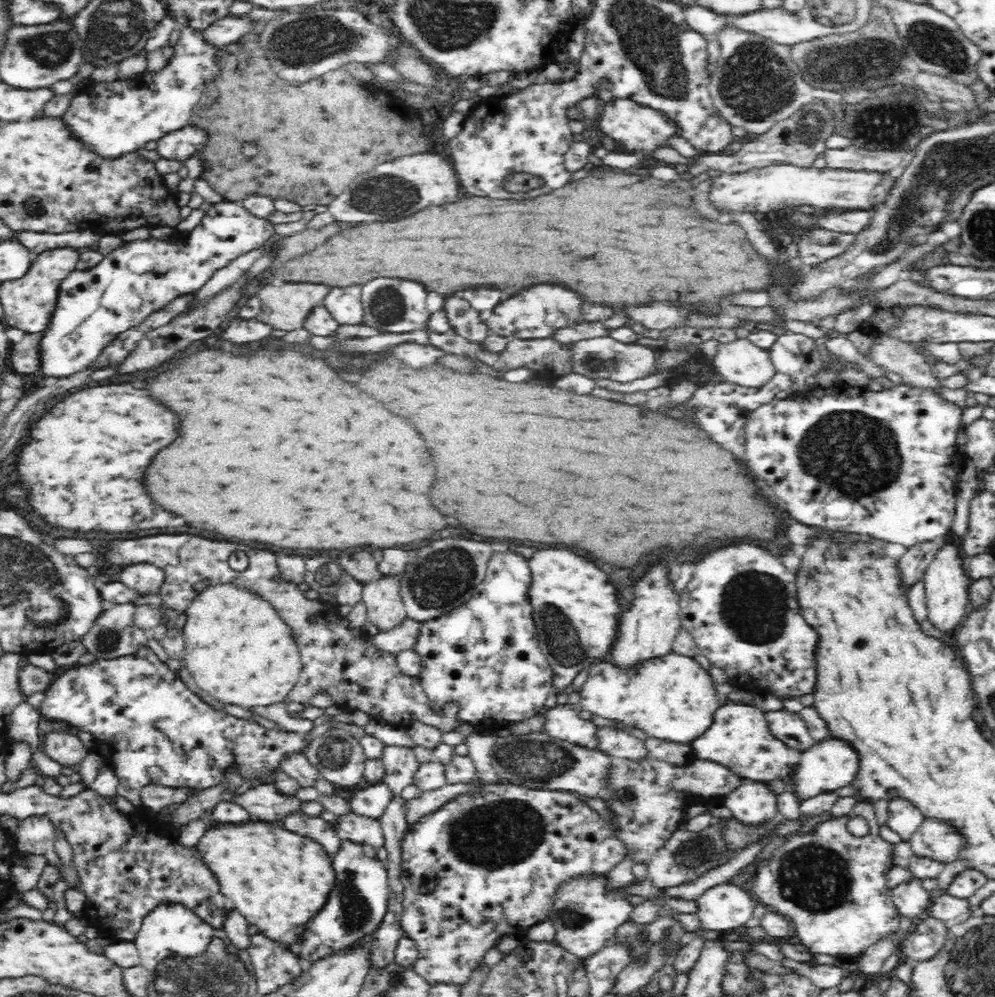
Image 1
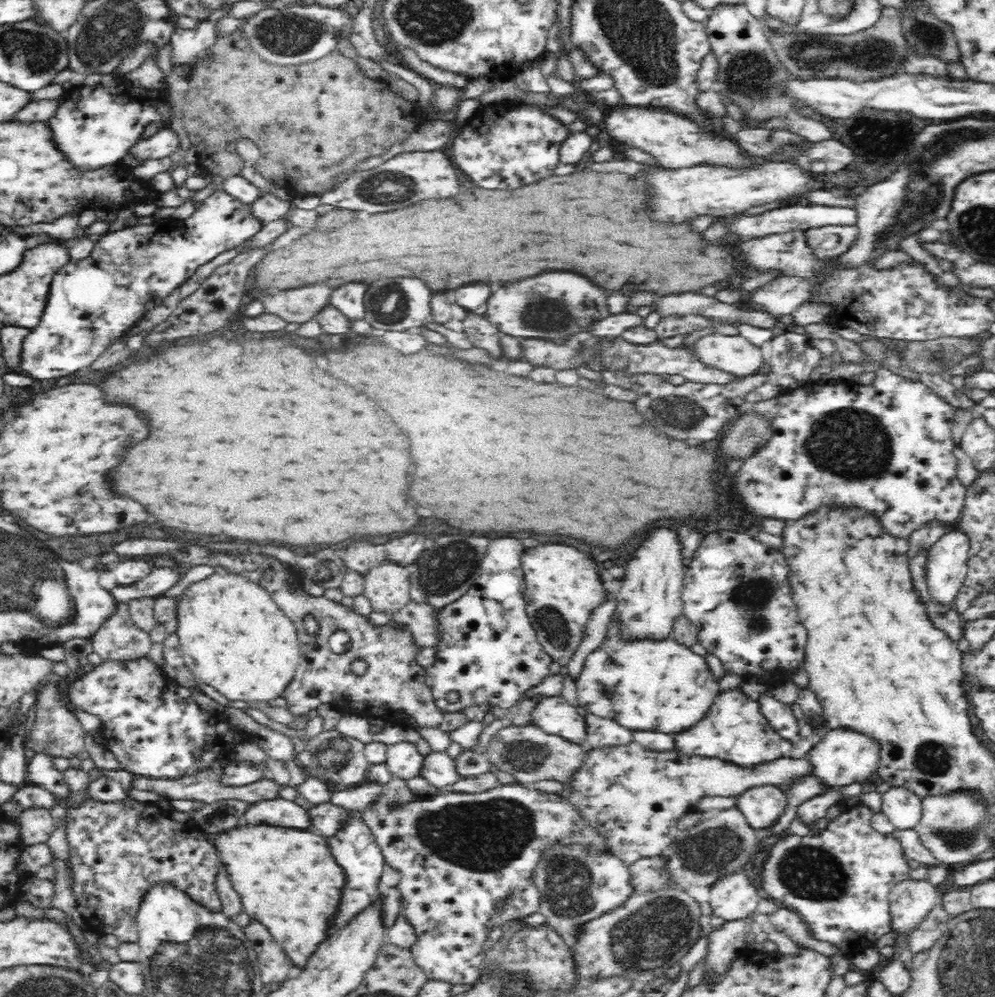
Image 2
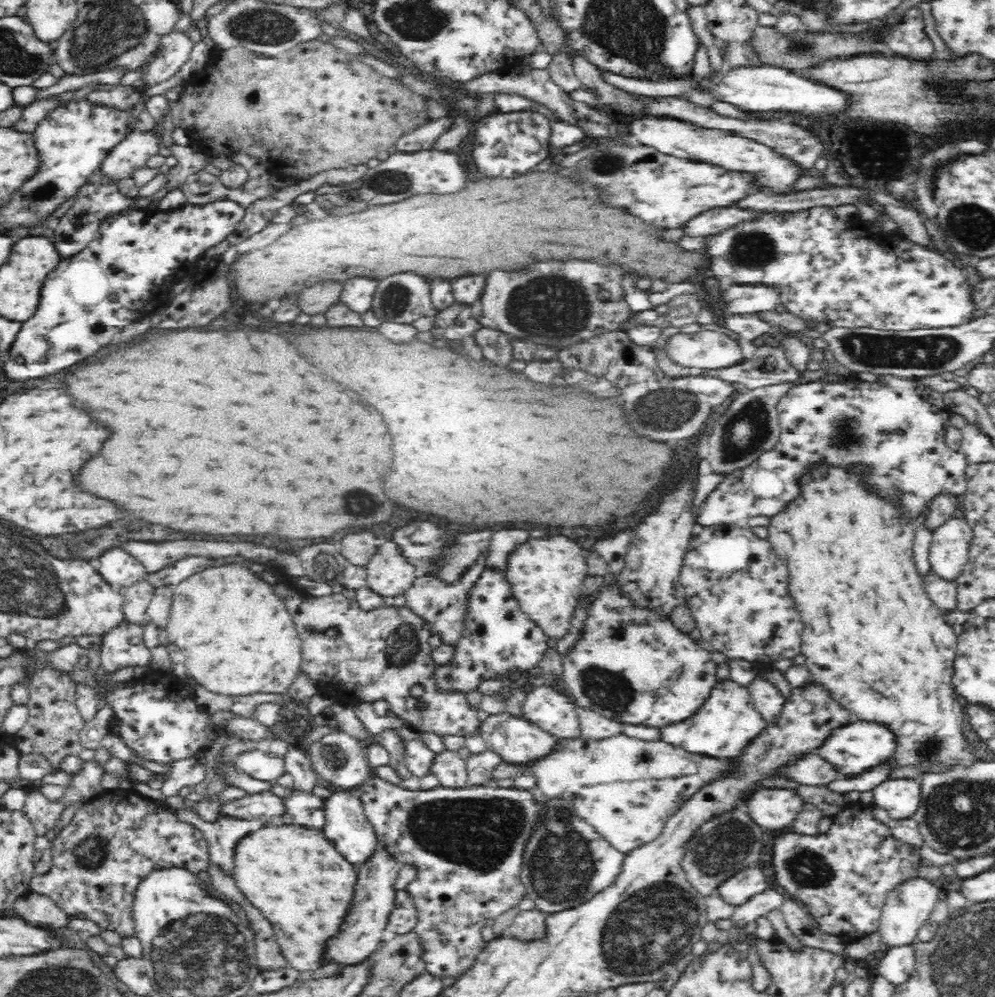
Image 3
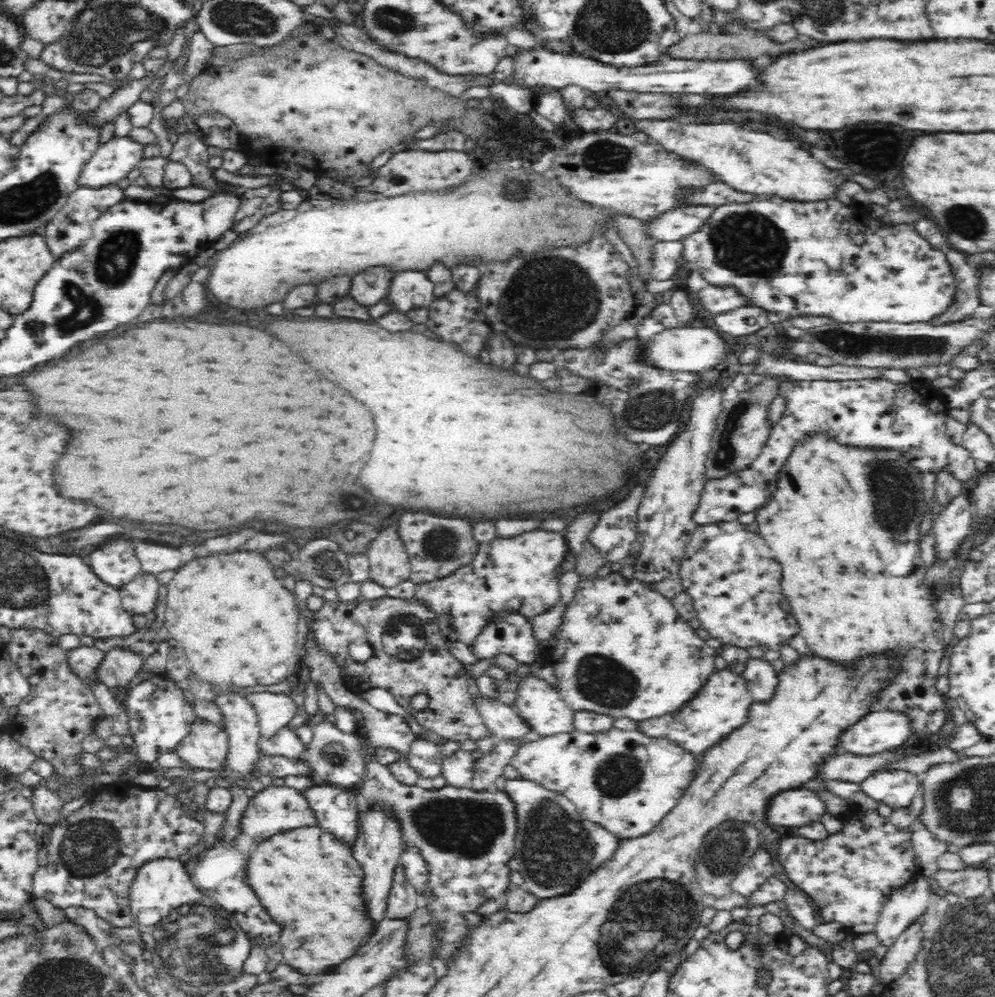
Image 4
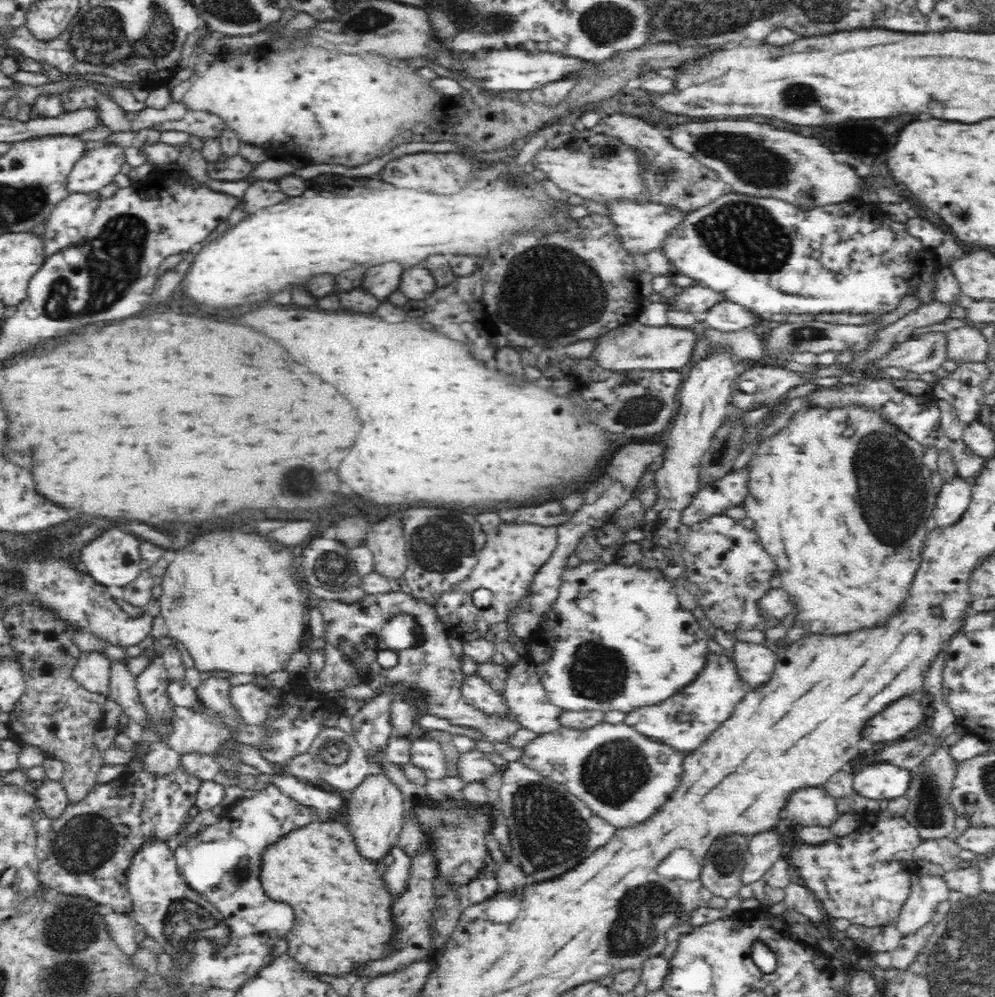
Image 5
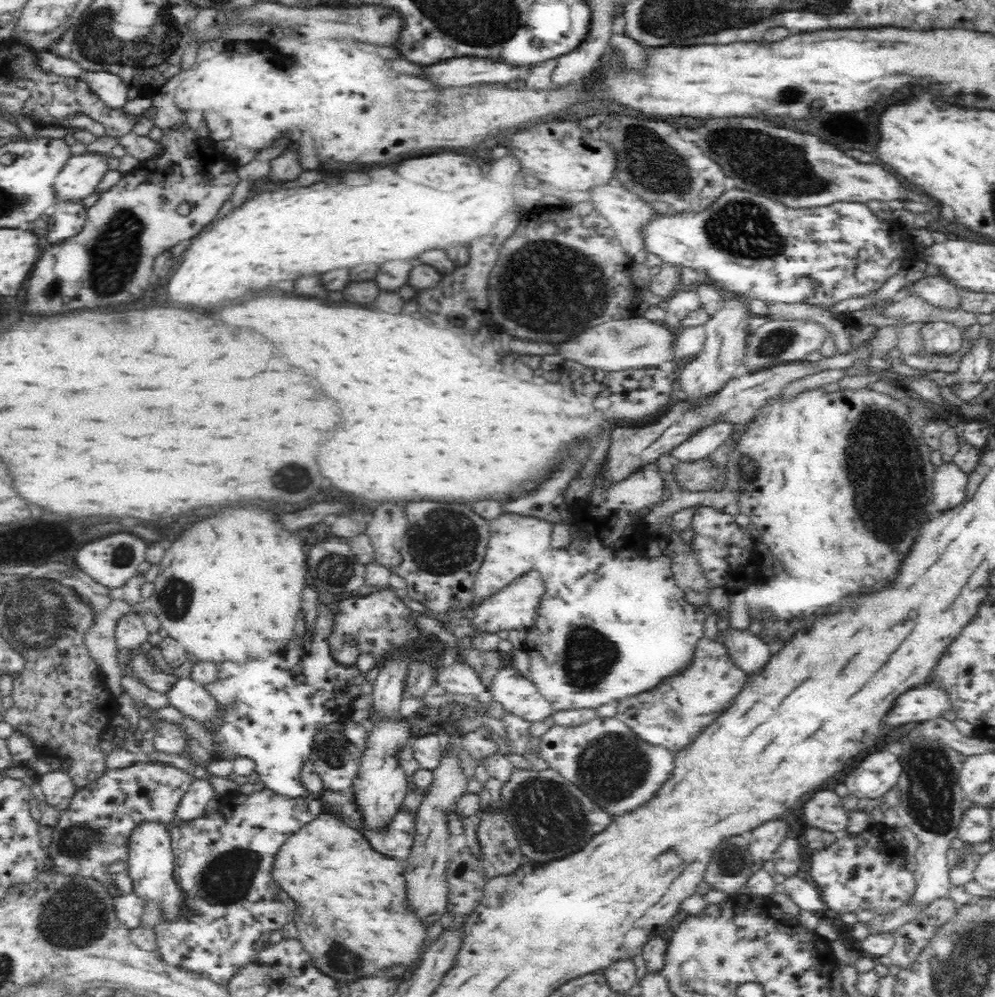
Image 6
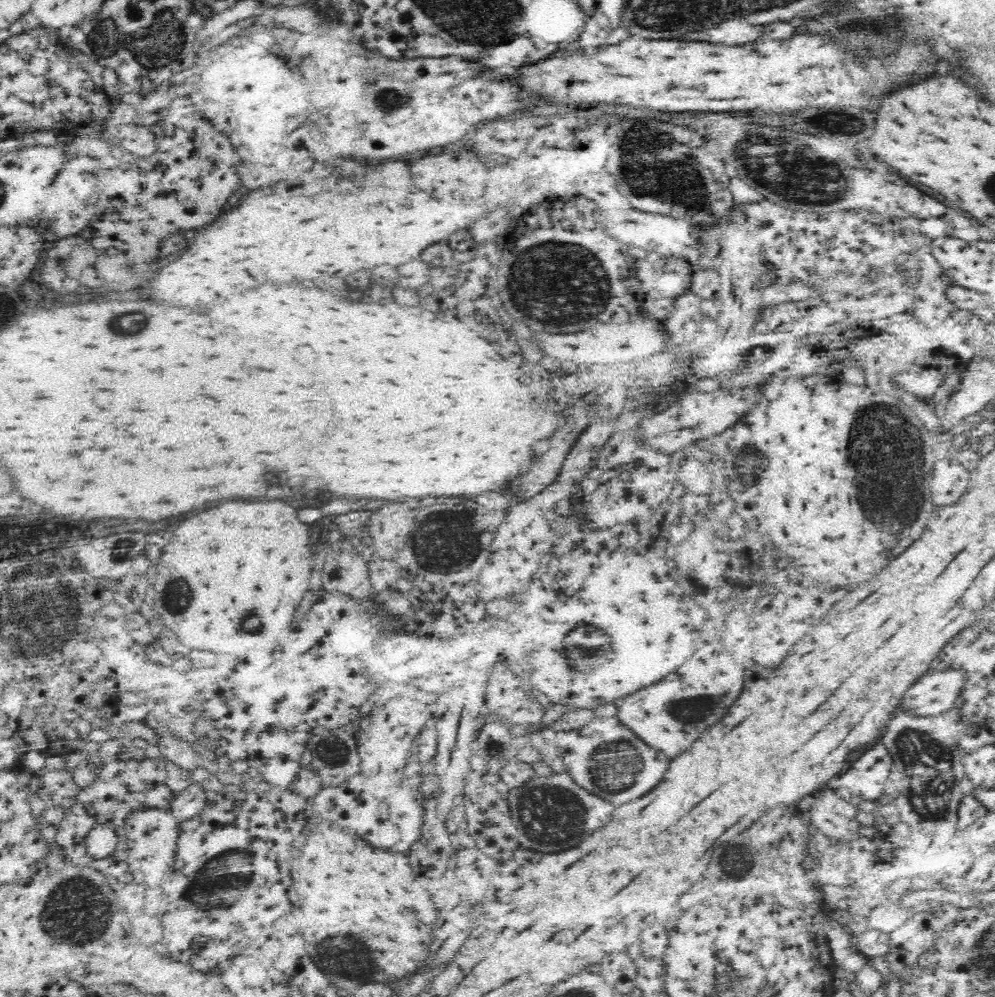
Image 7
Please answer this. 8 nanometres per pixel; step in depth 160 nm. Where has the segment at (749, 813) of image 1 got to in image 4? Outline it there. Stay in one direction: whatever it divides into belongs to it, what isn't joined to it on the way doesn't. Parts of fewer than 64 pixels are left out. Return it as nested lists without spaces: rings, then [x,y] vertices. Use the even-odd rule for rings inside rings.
[[[788,790],[772,802],[770,822],[776,826],[808,826],[827,813],[826,801],[815,790]]]

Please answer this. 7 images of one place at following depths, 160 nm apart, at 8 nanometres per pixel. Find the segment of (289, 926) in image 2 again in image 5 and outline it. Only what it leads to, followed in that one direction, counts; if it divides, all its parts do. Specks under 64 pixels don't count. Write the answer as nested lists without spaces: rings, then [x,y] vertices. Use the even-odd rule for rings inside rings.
[[[329,817],[326,819],[320,819],[316,822],[311,822],[304,826],[304,828],[298,828],[293,830],[292,834],[288,834],[286,838],[282,838],[280,842],[276,842],[276,846],[272,846],[272,850],[268,850],[268,854],[264,854],[264,868],[262,868],[262,882],[264,882],[264,890],[268,890],[268,896],[272,896],[274,900],[276,898],[284,898],[286,902],[290,902],[296,910],[296,922],[294,922],[294,928],[292,932],[288,934],[288,952],[292,952],[292,956],[296,961],[300,962],[302,966],[312,973],[320,975],[333,975],[334,977],[348,976],[351,980],[354,979],[354,974],[358,974],[358,970],[362,966],[366,966],[368,962],[375,962],[376,960],[382,960],[386,958],[388,954],[392,954],[396,948],[398,948],[398,933],[396,929],[399,928],[395,922],[395,916],[392,916],[392,902],[395,902],[392,898],[392,892],[388,890],[388,886],[384,884],[384,878],[382,874],[386,871],[383,861],[376,861],[376,859],[370,860],[366,856],[362,856],[358,852],[358,845],[354,841],[354,835],[350,830],[344,817]]]

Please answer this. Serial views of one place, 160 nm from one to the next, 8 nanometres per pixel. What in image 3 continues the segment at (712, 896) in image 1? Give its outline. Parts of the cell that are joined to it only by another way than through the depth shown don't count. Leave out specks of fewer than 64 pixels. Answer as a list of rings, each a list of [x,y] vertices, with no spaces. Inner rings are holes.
[[[748,867],[722,882],[717,894],[727,904],[736,906],[746,902],[753,894],[766,890],[770,885],[762,868]]]

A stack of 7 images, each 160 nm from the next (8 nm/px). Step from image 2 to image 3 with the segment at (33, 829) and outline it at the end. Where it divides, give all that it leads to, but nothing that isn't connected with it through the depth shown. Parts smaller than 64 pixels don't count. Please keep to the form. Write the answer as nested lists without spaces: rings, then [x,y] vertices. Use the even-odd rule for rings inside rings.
[[[41,791],[30,792],[26,795],[24,812],[32,819],[38,836],[44,836],[47,831],[56,826],[64,810],[61,800],[48,800]]]

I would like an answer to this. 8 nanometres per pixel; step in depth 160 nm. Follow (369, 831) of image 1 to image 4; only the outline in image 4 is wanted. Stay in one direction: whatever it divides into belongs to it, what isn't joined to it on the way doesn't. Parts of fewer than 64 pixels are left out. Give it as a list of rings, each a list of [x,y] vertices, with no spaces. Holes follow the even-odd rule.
[[[268,786],[257,792],[245,806],[239,821],[239,830],[233,839],[224,839],[220,832],[216,835],[212,848],[204,849],[196,858],[190,858],[185,864],[186,872],[192,884],[204,895],[214,899],[217,906],[228,910],[238,922],[238,926],[247,934],[251,946],[268,948],[270,944],[278,944],[280,934],[284,930],[282,924],[274,922],[274,918],[264,910],[258,896],[254,894],[252,886],[246,884],[248,878],[248,864],[252,850],[272,838],[274,834],[288,832],[292,828],[302,826],[320,826],[315,812],[308,806],[298,789],[286,786]]]

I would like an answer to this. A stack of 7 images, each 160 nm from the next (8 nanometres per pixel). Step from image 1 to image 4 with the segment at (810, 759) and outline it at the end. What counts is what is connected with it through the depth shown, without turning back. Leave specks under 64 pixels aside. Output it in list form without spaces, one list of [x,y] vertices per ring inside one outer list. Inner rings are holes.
[[[884,710],[884,712],[872,712],[868,714],[868,718],[862,718],[856,726],[852,726],[852,730],[848,730],[848,734],[844,734],[844,746],[846,750],[841,752],[850,751],[854,754],[872,754],[892,751],[897,746],[902,746],[908,736],[912,733],[912,719],[907,712],[900,712],[898,710]]]

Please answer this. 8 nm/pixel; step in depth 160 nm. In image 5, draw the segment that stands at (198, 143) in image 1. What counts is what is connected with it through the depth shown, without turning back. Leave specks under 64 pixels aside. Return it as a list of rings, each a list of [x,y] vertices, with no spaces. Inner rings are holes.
[[[101,144],[93,150],[86,150],[83,158],[72,166],[68,178],[66,178],[66,191],[69,195],[97,193],[114,181],[114,177],[121,172],[123,164],[126,162],[123,147],[117,144]]]

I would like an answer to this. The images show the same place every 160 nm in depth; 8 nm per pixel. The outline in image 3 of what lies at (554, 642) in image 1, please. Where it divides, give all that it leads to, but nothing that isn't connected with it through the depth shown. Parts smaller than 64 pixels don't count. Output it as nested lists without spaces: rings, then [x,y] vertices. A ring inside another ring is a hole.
[[[568,536],[530,538],[505,556],[503,577],[510,594],[548,638],[562,639],[570,628],[572,614],[578,604],[580,587],[587,578],[587,564],[582,550]]]

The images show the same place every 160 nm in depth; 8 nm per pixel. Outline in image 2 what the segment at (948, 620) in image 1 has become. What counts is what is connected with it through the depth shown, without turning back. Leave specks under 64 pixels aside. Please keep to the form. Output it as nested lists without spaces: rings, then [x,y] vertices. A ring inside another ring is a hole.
[[[955,525],[926,551],[927,586],[931,600],[953,604],[968,570],[970,537]]]

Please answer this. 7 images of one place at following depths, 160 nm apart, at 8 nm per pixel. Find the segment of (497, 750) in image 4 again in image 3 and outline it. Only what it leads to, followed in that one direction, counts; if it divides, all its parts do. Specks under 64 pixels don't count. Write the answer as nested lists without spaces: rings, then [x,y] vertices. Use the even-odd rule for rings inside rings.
[[[487,749],[478,754],[471,754],[466,758],[469,785],[492,785],[495,771],[503,763],[502,755],[498,751]]]

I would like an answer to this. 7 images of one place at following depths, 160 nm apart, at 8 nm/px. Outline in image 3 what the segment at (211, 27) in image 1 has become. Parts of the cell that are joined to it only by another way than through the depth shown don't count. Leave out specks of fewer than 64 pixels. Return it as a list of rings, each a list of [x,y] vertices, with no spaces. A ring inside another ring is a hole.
[[[172,31],[161,38],[161,47],[156,56],[148,63],[146,74],[136,82],[140,86],[154,86],[168,80],[189,59],[194,44],[187,33]],[[140,84],[140,86],[139,86]]]

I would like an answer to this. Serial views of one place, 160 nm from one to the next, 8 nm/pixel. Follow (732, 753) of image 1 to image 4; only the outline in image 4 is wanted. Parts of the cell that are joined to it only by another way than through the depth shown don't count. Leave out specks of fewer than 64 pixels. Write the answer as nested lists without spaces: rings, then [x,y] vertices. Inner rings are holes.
[[[732,669],[715,670],[692,698],[690,710],[684,710],[682,714],[676,716],[664,714],[658,718],[636,721],[637,730],[652,738],[668,738],[678,746],[682,746],[684,750],[700,754],[708,746],[712,746],[716,738],[724,738],[724,734],[728,734],[732,726],[740,726],[740,722],[744,722],[744,714],[748,712],[748,702],[752,702],[752,696],[744,688],[748,688],[746,680],[734,674]]]

